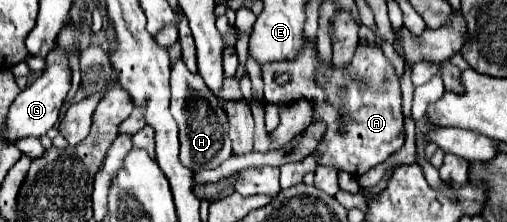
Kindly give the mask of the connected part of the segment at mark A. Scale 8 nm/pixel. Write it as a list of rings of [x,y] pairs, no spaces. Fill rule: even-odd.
[[[303,36],[303,46],[293,60],[263,64],[261,70],[267,104],[291,106],[295,102],[307,100],[313,106],[313,122],[327,124],[327,130],[315,148],[317,164],[345,170],[351,176],[361,176],[369,168],[383,164],[405,144],[399,78],[379,46],[357,44],[353,60],[345,64],[345,70],[341,72],[341,68],[335,68],[331,62],[321,62],[317,48],[309,44],[307,36]],[[275,72],[291,72],[291,82],[279,86],[273,80]],[[339,86],[346,88],[346,96],[342,101],[337,96]]]

